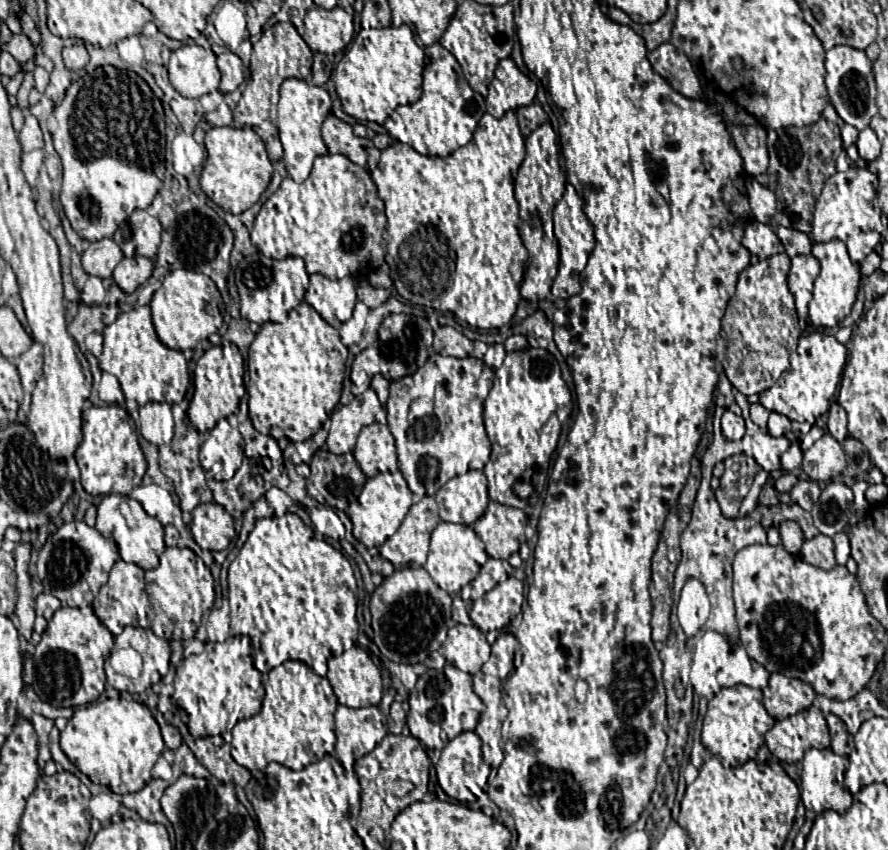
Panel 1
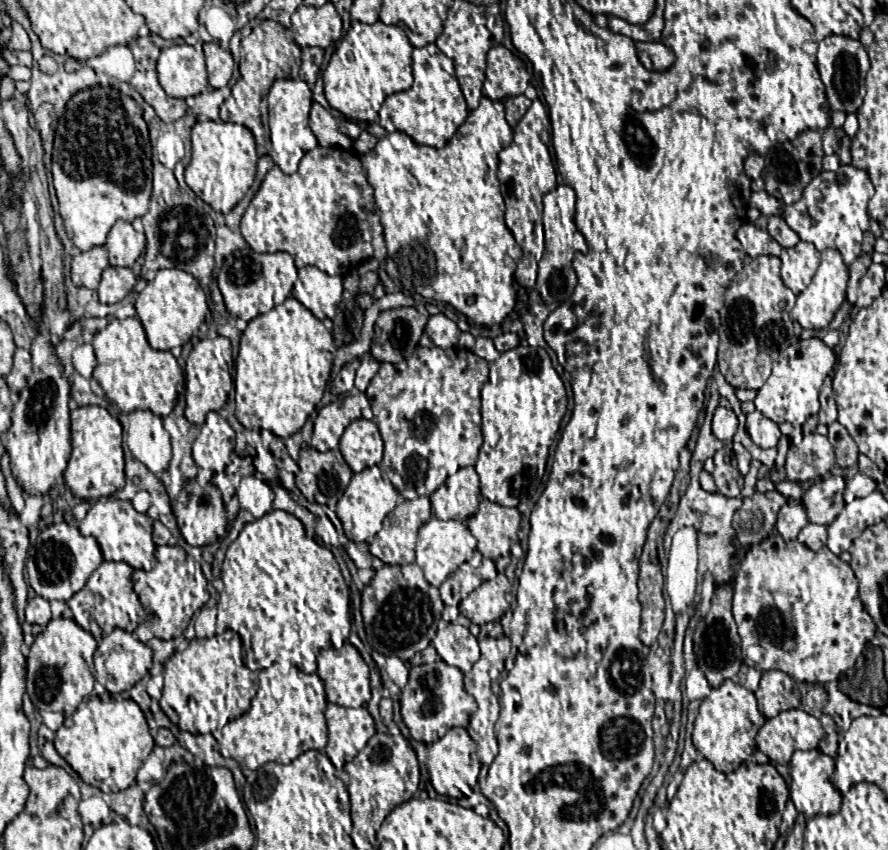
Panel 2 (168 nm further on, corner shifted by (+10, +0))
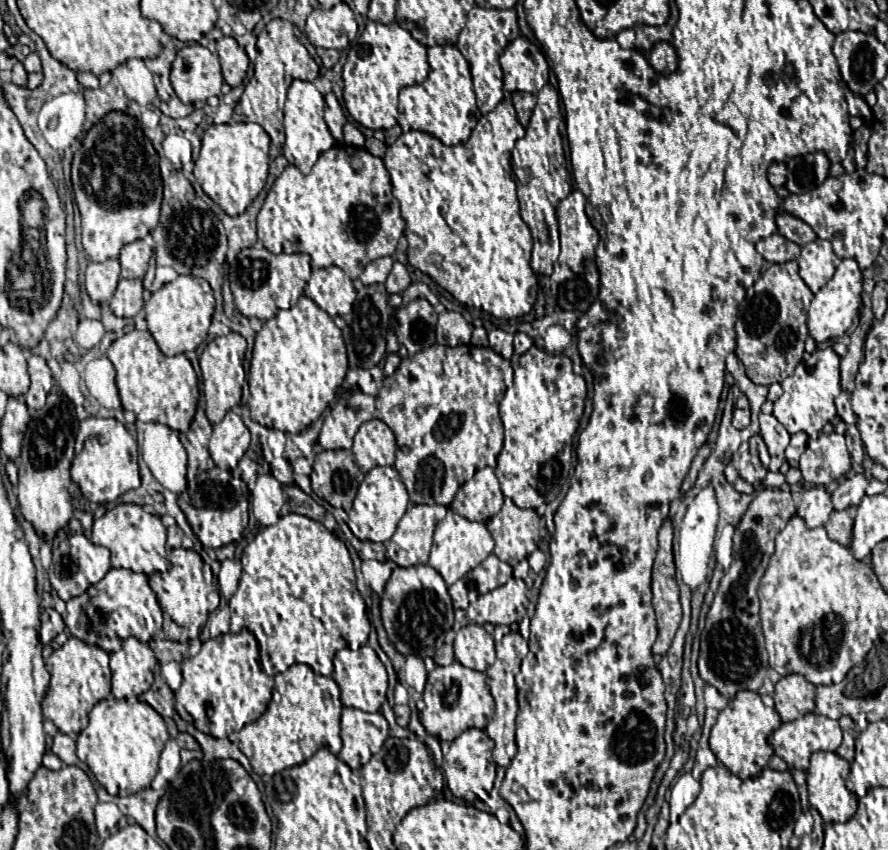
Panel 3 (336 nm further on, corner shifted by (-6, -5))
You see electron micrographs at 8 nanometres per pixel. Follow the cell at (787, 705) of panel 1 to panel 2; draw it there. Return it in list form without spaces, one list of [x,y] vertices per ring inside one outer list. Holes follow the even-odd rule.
[[[780,670],[762,672],[760,686],[754,694],[758,700],[758,710],[766,718],[774,718],[784,710],[800,706],[800,690],[796,682]]]

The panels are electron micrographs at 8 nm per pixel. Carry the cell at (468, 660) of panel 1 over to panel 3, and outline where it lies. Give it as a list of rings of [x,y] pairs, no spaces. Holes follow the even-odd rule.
[[[470,623],[456,633],[454,655],[464,667],[486,671],[494,663],[494,639],[482,625]]]

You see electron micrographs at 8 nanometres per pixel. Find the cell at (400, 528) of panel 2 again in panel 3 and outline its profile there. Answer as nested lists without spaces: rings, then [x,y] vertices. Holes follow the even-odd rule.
[[[412,505],[400,519],[396,533],[384,543],[386,559],[400,567],[428,563],[434,527],[444,517],[446,507],[442,505]]]

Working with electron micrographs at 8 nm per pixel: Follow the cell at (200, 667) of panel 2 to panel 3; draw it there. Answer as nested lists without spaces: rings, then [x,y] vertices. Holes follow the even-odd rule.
[[[250,631],[226,633],[202,643],[196,657],[182,661],[183,681],[174,692],[175,709],[179,716],[198,730],[228,737],[246,723],[256,721],[272,699],[272,679],[260,667],[258,642]]]

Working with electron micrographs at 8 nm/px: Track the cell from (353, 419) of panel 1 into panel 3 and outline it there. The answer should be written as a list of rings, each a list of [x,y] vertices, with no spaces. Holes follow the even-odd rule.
[[[358,389],[344,391],[324,419],[318,443],[324,449],[350,449],[358,427],[374,417],[375,403],[375,397],[360,393]]]

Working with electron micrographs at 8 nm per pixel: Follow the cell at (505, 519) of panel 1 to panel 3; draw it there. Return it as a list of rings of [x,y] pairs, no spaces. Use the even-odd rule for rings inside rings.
[[[506,499],[500,513],[496,513],[486,525],[496,543],[494,553],[512,567],[522,555],[526,557],[538,549],[540,517],[534,509],[520,509]]]

